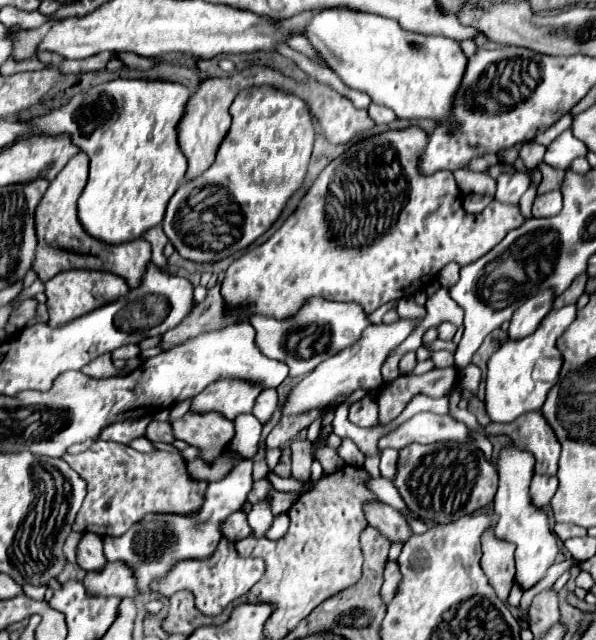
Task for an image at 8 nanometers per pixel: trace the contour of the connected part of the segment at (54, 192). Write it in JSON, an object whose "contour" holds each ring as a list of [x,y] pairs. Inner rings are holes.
{"contour":[[[80,151],[74,155],[60,175],[50,183],[42,203],[36,209],[36,231],[38,231],[38,249],[34,259],[34,269],[40,281],[48,281],[54,275],[68,269],[98,269],[110,271],[126,279],[130,287],[138,287],[142,279],[142,271],[150,261],[150,243],[146,239],[132,239],[120,245],[108,245],[84,231],[78,221],[78,197],[84,191],[88,181],[88,155]]]}

